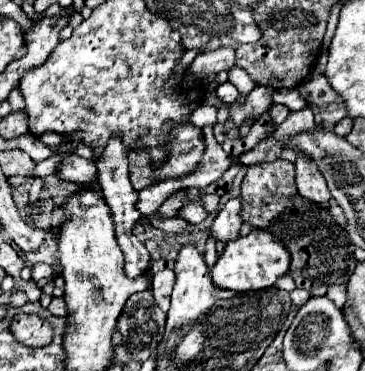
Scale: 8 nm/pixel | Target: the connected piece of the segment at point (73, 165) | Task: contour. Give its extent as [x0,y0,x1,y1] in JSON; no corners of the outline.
[56,154,98,184]

